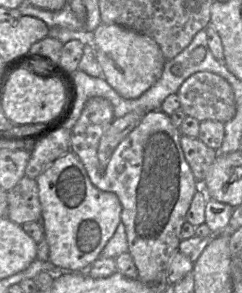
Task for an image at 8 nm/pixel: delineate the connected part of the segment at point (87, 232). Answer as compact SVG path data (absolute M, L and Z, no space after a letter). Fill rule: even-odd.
M69 151L37 179L41 224L49 245L49 261L66 272L86 272L99 258L121 222L122 205L116 194L95 187L79 158Z

